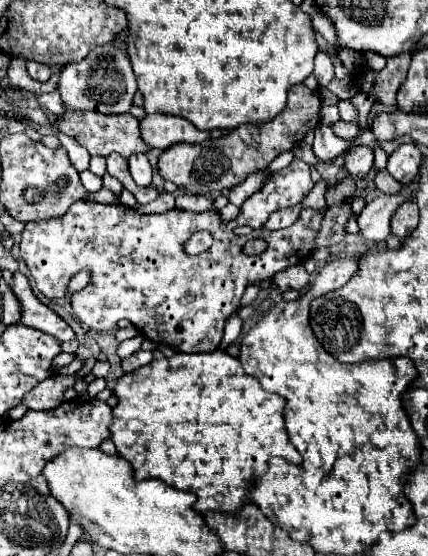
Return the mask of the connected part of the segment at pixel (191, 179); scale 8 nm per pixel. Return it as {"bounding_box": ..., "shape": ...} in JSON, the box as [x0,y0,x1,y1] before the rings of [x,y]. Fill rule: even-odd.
{"bounding_box":[159,83,319,195],"shape":[[[303,83],[289,89],[285,109],[267,123],[247,123],[219,139],[207,139],[203,143],[177,143],[167,147],[159,157],[159,173],[163,179],[173,181],[187,193],[207,195],[211,191],[231,189],[247,179],[255,169],[265,169],[277,155],[291,151],[295,143],[301,143],[309,129],[319,125],[319,93],[311,91]]]}

